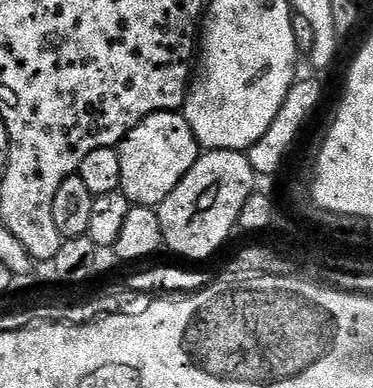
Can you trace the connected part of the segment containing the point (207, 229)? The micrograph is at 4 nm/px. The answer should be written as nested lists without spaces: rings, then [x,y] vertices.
[[[209,150],[201,153],[200,159],[182,176],[178,188],[166,196],[166,200],[158,207],[164,246],[172,249],[174,253],[181,254],[184,258],[208,258],[228,237],[232,229],[237,229],[242,204],[257,189],[258,175],[252,170],[252,165],[247,153],[239,150]]]

